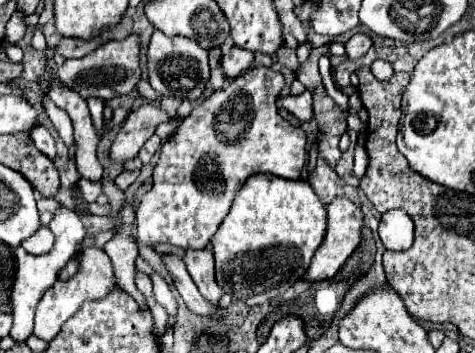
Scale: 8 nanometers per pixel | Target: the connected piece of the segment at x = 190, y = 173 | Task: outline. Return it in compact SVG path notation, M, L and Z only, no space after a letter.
M252 67L226 87L216 89L206 101L196 105L182 121L176 135L162 145L160 159L152 171L152 189L144 193L136 211L138 231L136 241L146 247L170 243L182 249L202 249L228 215L234 195L240 185L254 173L278 173L284 179L298 179L306 165L306 135L300 127L292 127L278 113L276 99L284 89L286 79L280 71L270 67Z

